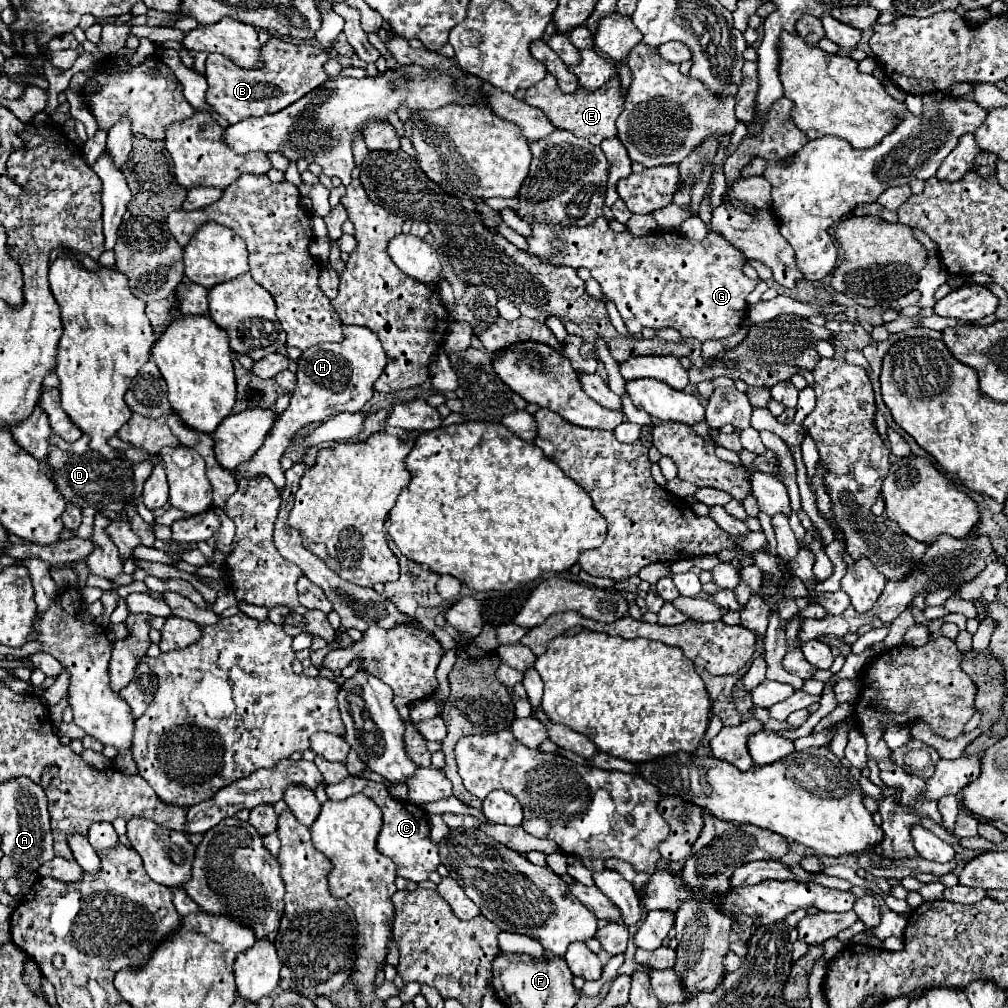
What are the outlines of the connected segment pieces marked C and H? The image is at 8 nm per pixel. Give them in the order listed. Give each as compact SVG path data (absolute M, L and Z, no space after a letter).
M348 777L340 783L334 785L326 785L326 795L332 801L344 801L356 793L364 793L366 797L370 797L384 815L384 827L378 835L378 851L384 853L386 857L390 857L396 863L396 871L400 877L422 883L428 879L428 873L434 871L440 865L440 857L438 857L438 845L432 843L430 839L430 827L428 827L428 815L420 809L414 807L408 801L398 801L394 797L390 797L388 789L382 783L374 783L368 779L356 779L356 777Z
M342 327L344 339L340 343L320 343L314 345L298 357L296 365L296 387L292 391L292 399L288 409L276 419L274 427L270 429L264 445L254 453L250 461L244 461L236 467L236 475L244 479L268 477L276 489L284 489L284 469L280 465L282 455L290 447L290 443L300 437L300 429L310 423L322 423L324 419L338 415L342 411L356 413L362 411L364 403L372 397L374 381L386 367L386 353L380 345L380 339L370 333L370 329L362 327Z

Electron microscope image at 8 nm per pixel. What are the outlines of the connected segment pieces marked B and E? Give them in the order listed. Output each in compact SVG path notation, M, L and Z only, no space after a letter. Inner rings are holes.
M272 37L266 45L262 45L262 59L262 69L244 71L238 69L232 61L226 61L226 57L222 57L220 53L208 55L204 75L208 81L206 101L230 125L248 117L262 117L282 111L328 79L324 63L330 59L330 53L312 45L294 45L278 37Z
M616 72L610 77L610 81L606 81L606 85L602 85L602 89L596 89L594 93L572 93L572 95L562 93L558 89L554 77L546 75L540 83L532 85L526 91L524 101L528 105L540 109L550 121L554 121L554 127L570 131L578 137L584 137L594 145L600 145L604 139L616 137L616 133L618 133L616 119L618 119L618 113L622 111L624 97L622 97L622 87L620 87L620 77Z

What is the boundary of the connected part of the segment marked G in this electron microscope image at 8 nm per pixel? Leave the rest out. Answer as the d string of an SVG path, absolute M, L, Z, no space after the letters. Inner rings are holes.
M600 215L598 221L586 227L570 229L532 223L532 239L528 243L530 255L546 257L552 265L590 269L606 299L620 311L630 333L640 333L644 327L672 327L682 337L700 341L728 337L740 329L746 315L746 297L760 281L742 273L746 261L742 251L718 233L710 233L704 241L690 241L666 231L632 239L626 231L612 231Z

